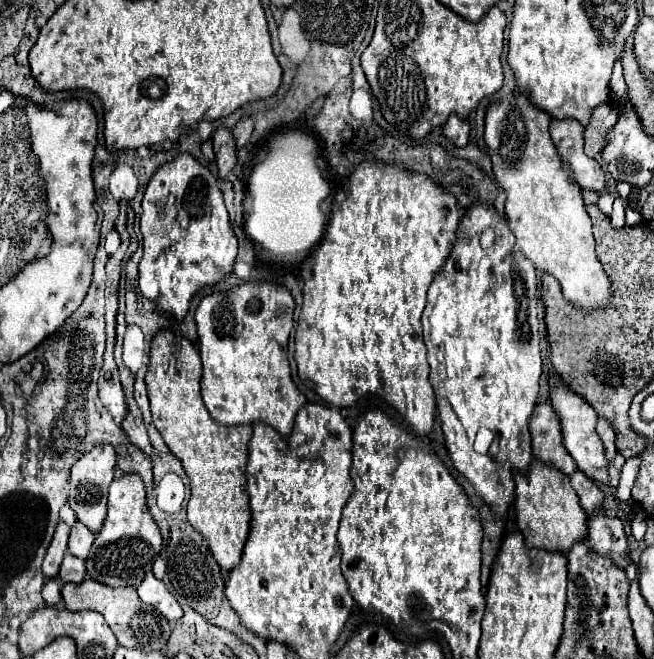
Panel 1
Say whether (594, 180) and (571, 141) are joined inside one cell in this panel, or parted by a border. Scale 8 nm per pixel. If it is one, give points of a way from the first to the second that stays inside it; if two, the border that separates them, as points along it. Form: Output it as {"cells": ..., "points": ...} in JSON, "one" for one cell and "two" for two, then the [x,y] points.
{"cells":"one","points":[[564,151]]}

